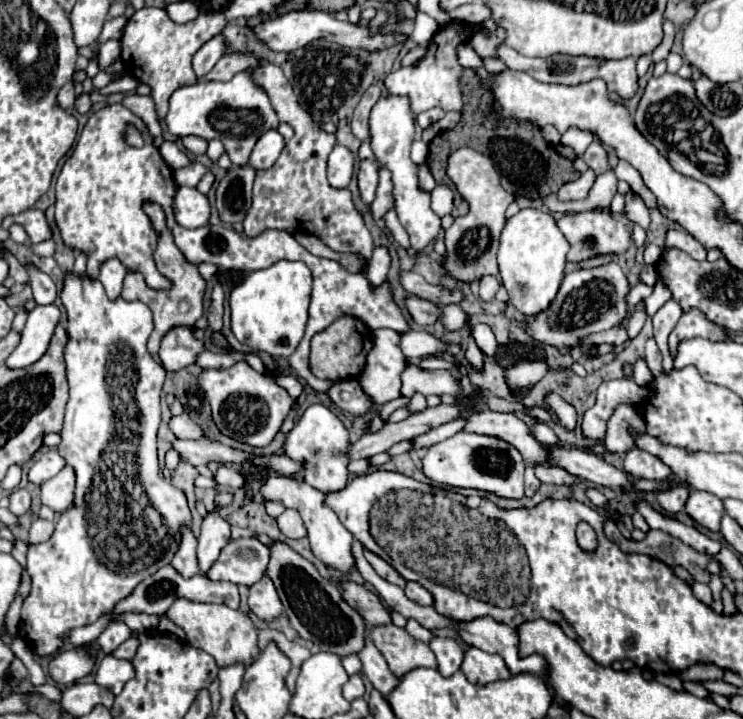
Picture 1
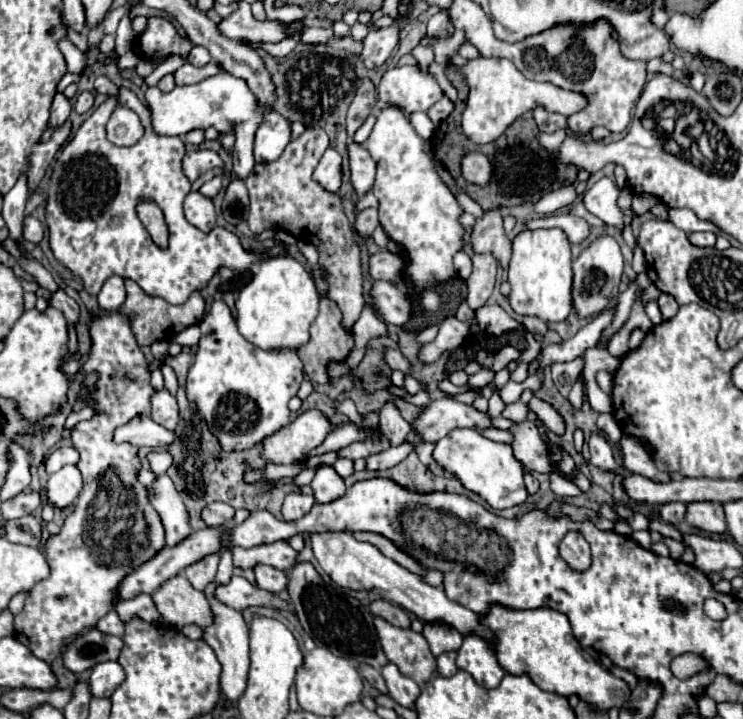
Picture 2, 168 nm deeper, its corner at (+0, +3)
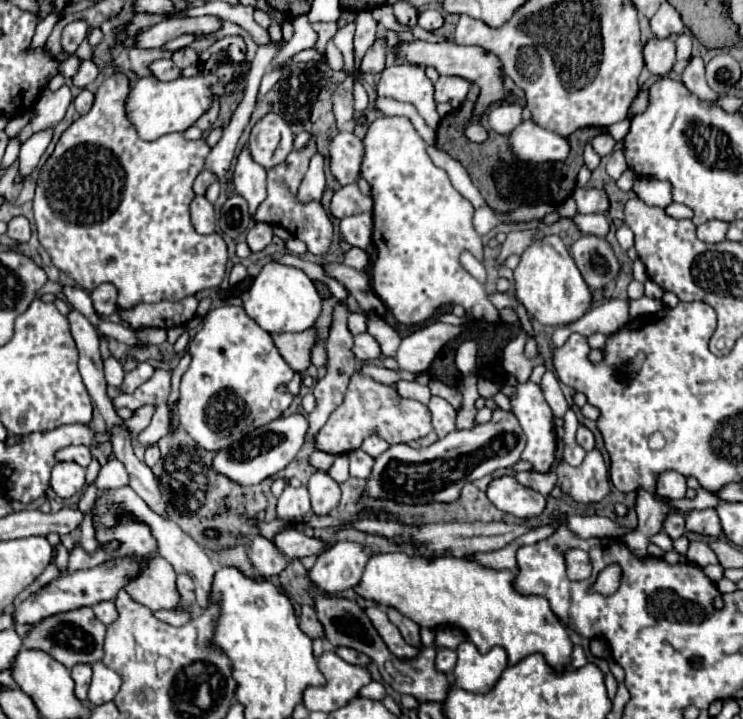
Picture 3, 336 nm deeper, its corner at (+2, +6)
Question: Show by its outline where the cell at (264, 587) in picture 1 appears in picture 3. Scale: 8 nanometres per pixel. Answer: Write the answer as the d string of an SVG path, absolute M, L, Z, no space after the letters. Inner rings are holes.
M260 534L250 542L250 560L262 576L278 576L288 564L288 558L274 546L274 542Z

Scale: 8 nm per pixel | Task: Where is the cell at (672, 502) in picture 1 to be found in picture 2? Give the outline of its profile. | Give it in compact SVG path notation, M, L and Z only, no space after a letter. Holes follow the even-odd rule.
M664 503L658 507L660 511L660 517L668 523L680 523L684 519L684 513L686 513L686 505L684 503Z

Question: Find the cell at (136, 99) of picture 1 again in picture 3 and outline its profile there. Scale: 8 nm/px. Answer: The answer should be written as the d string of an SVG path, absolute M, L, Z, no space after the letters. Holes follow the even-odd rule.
M82 60L78 66L78 72L72 78L72 84L78 88L86 88L90 82L94 82L98 76L98 66L94 64L94 60Z

